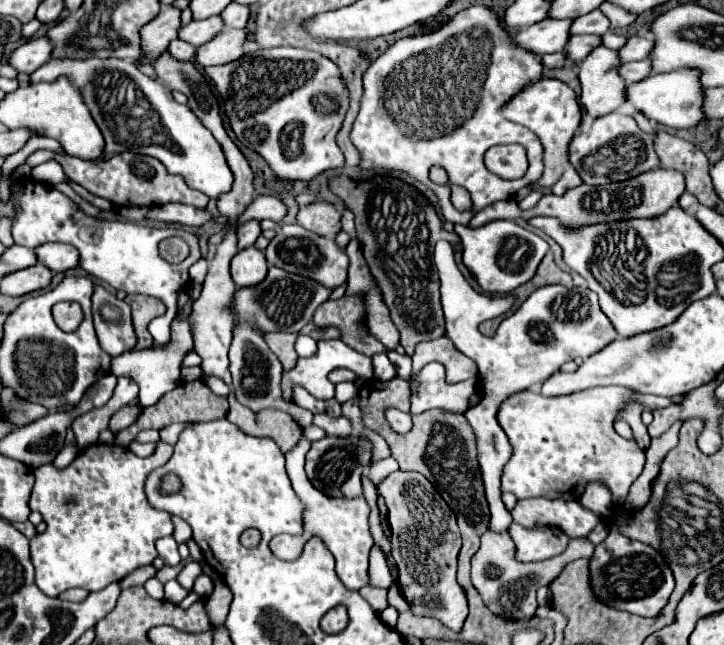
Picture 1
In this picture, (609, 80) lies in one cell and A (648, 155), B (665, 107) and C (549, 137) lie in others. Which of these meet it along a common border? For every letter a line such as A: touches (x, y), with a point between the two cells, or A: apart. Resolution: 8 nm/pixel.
A: touches (606, 114)
B: touches (624, 93)
C: touches (579, 104)

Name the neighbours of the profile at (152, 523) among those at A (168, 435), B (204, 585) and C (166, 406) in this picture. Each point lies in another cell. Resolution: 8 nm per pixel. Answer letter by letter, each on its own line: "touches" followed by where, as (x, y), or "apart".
A: touches (167, 442)
B: apart
C: touches (120, 446)

